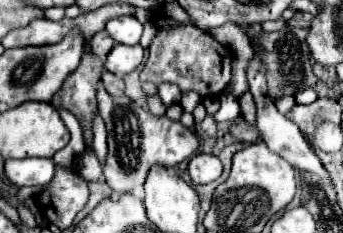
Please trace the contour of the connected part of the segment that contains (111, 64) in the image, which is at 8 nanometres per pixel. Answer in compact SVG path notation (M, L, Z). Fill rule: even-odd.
M115 44L113 50L107 54L105 60L105 70L117 74L117 76L125 76L129 72L133 72L143 60L143 48L137 46L125 46L125 44Z

